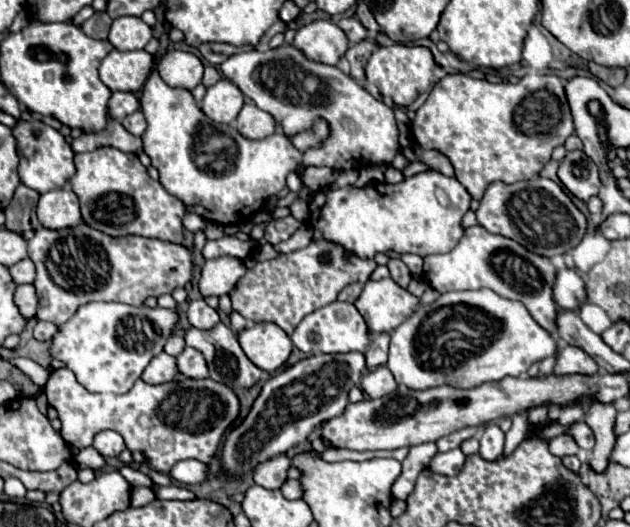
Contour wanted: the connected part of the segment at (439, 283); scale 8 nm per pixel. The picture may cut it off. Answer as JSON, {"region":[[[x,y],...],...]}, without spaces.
{"region":[[[470,226],[464,230],[464,236],[450,252],[430,254],[424,258],[422,278],[426,278],[426,282],[438,292],[490,288],[502,298],[522,302],[532,314],[532,318],[554,334],[556,332],[554,314],[558,310],[558,306],[554,306],[554,298],[550,298],[550,286],[554,284],[554,274],[556,268],[548,258],[530,254],[526,248],[518,246],[518,242],[494,236],[482,230],[482,226]]]}

